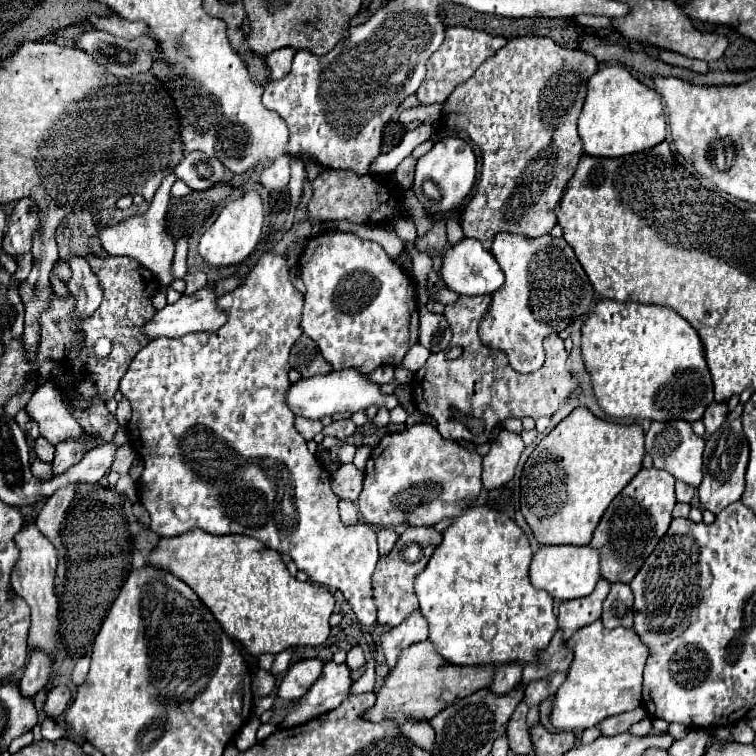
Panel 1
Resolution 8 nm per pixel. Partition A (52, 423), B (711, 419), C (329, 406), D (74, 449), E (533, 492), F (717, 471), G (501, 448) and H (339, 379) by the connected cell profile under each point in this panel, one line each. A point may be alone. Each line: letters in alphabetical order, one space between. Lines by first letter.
A
B
C H
D
E
F
G

